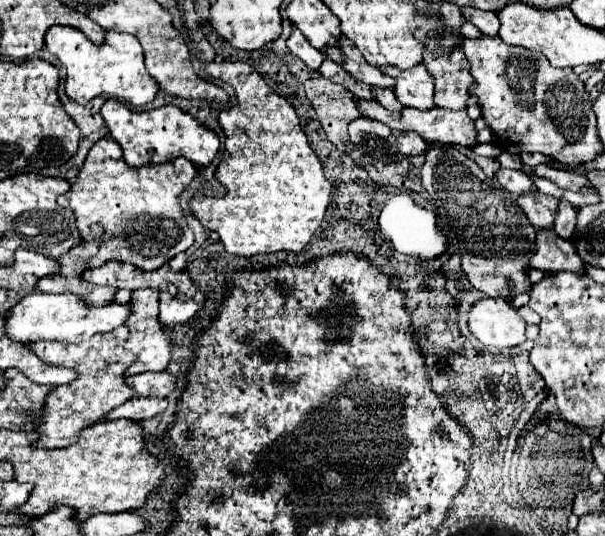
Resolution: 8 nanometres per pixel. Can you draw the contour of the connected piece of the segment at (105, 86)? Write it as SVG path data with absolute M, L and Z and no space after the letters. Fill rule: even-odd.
M51 26L45 36L45 48L53 52L67 70L65 90L77 104L87 104L95 96L111 96L131 106L143 106L153 102L159 86L147 74L143 64L143 50L135 36L107 32L105 44L93 44L83 32L71 26Z

